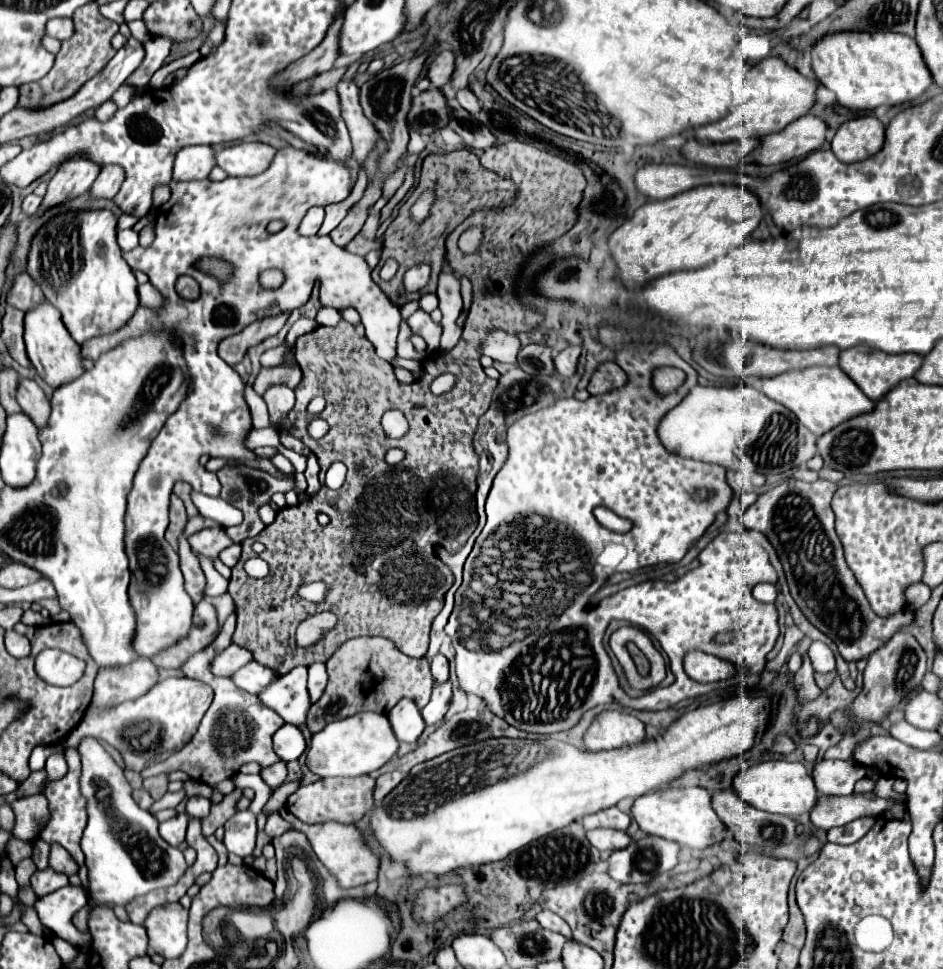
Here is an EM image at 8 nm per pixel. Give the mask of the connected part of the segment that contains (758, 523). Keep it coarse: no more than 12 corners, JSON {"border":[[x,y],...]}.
{"border":[[788,478],[742,524],[844,660],[914,622],[880,618],[834,532],[836,484]]}

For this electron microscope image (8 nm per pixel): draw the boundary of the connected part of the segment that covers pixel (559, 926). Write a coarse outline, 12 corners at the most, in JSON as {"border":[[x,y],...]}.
{"border":[[542,910],[536,920],[542,928],[572,938],[570,926],[558,914]]}

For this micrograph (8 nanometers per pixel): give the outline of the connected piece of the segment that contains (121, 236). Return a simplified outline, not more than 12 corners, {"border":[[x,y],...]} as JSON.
{"border":[[118,230],[122,252],[138,246],[138,232]]}

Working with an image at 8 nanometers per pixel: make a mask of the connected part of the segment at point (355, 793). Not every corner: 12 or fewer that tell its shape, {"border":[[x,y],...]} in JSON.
{"border":[[372,776],[326,778],[286,808],[306,824],[352,824],[372,806]]}

